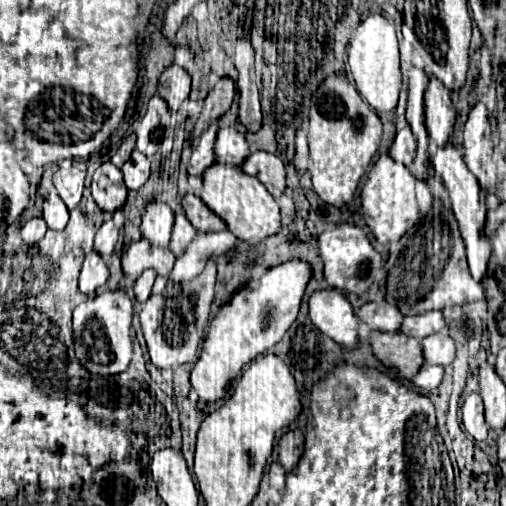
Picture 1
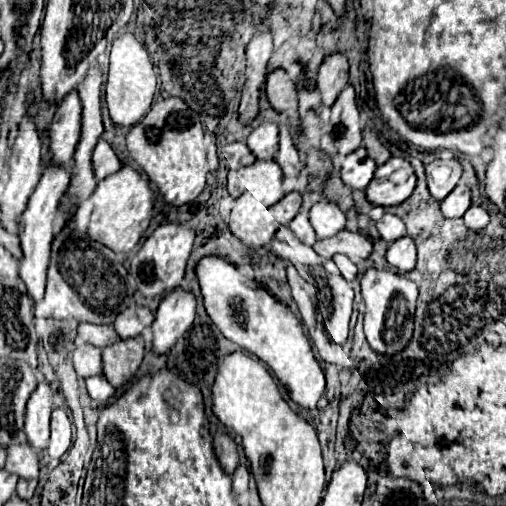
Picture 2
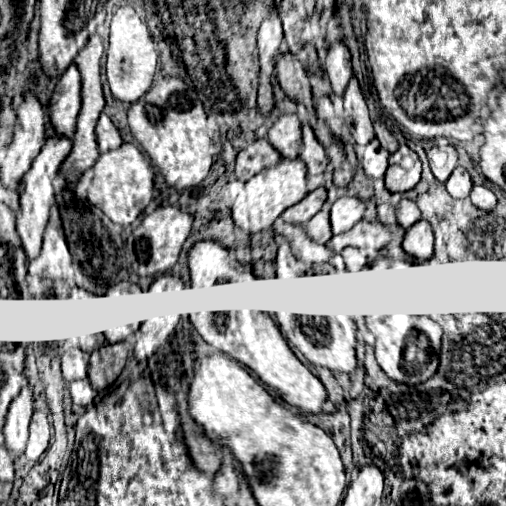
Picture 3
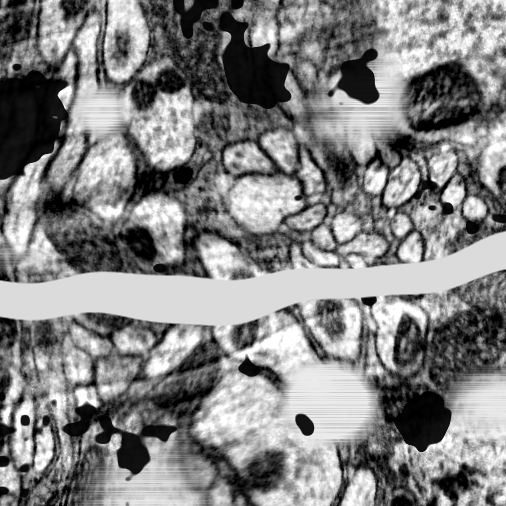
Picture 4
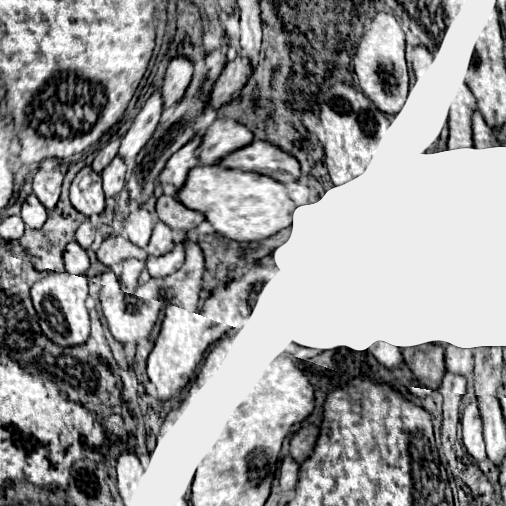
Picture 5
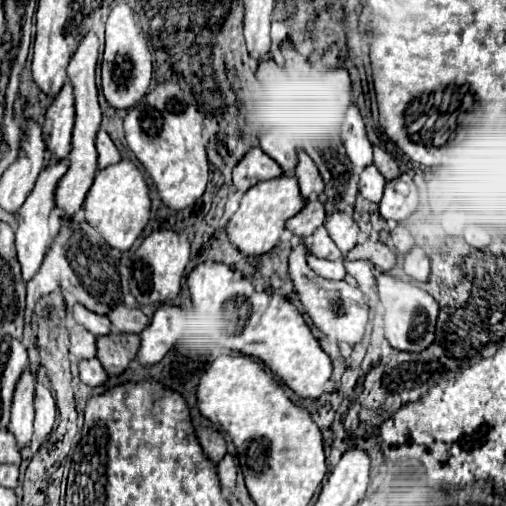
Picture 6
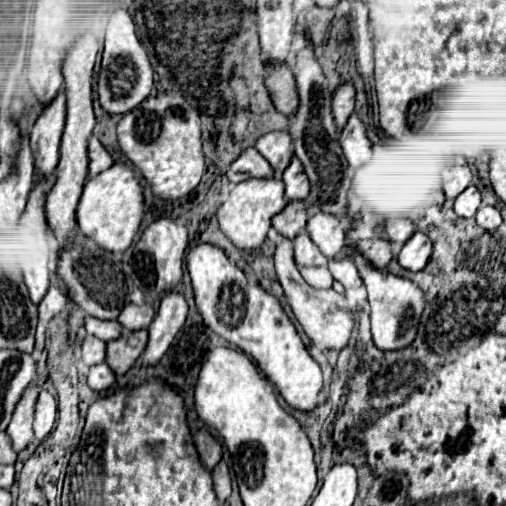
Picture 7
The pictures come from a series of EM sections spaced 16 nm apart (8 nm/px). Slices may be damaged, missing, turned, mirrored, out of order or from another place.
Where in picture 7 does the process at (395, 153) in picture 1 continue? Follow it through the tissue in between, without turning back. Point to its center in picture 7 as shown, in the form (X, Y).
(101, 161)

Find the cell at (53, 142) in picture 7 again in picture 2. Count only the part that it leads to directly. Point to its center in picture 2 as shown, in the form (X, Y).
(66, 127)

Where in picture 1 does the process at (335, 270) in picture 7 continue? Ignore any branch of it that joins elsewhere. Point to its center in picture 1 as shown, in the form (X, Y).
(142, 288)

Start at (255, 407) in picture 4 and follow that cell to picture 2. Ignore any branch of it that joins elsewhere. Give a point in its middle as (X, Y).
(285, 456)

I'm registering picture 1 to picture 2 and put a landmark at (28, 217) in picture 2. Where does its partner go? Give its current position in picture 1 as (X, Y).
(475, 193)

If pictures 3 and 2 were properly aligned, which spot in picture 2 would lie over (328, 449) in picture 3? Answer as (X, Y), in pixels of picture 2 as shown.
(312, 447)

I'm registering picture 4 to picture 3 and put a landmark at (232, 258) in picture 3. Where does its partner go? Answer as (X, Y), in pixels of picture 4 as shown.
(246, 255)

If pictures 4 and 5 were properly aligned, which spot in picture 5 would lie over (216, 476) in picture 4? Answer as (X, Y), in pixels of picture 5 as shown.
(289, 453)

